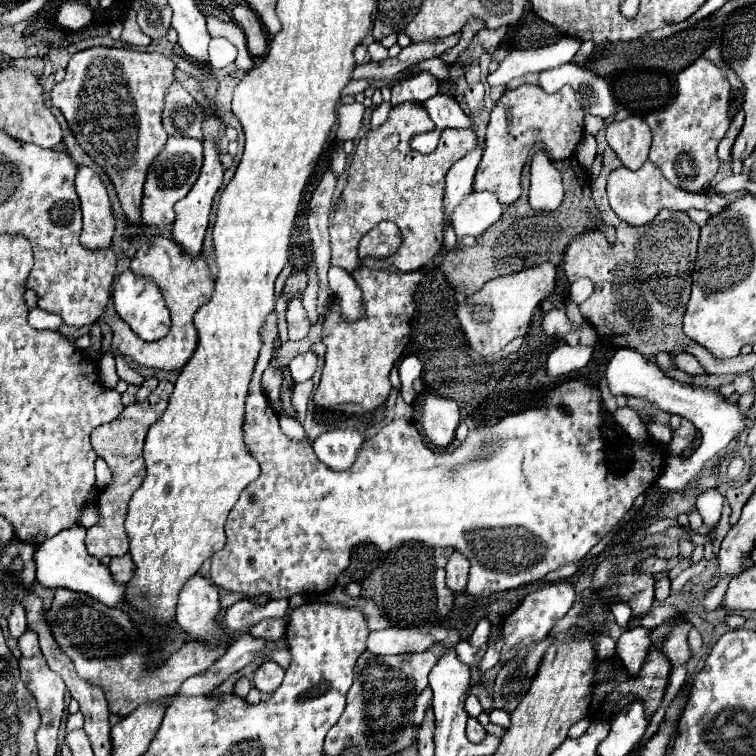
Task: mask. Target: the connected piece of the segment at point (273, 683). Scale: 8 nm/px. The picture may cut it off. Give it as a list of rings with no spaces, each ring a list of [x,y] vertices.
[[[266,660],[258,670],[256,670],[256,678],[254,678],[254,686],[262,692],[262,694],[272,694],[284,680],[284,668],[280,668],[276,662]]]

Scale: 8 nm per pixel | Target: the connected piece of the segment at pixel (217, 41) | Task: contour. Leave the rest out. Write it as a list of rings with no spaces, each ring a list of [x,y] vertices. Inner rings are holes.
[[[212,38],[210,40],[210,66],[224,68],[232,64],[236,58],[236,46],[226,38]]]

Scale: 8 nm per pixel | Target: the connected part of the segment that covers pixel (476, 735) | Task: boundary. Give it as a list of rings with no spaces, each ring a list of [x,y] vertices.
[[[468,718],[468,726],[466,726],[466,736],[472,744],[478,744],[486,738],[486,730],[482,728],[482,724],[476,718]]]

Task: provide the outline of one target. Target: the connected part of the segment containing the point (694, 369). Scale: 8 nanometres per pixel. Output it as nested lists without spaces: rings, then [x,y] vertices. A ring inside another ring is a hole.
[[[668,354],[670,360],[674,362],[676,368],[680,368],[682,372],[686,374],[692,374],[692,376],[708,376],[708,372],[702,368],[702,364],[692,356],[692,354]]]

